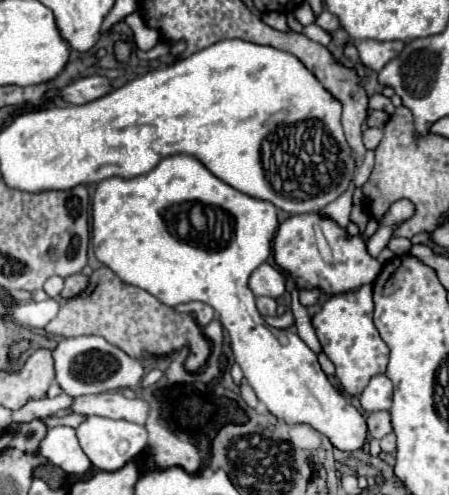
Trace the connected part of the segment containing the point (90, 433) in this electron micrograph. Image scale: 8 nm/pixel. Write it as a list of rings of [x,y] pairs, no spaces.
[[[88,417],[80,427],[76,427],[78,441],[92,461],[92,465],[100,471],[118,471],[128,461],[136,459],[144,449],[148,441],[148,433],[142,425],[130,423],[130,421],[114,421],[106,417]]]

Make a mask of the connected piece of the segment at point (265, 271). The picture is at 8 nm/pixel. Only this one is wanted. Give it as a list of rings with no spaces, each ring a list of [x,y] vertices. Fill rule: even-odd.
[[[264,263],[252,273],[250,289],[254,291],[254,295],[266,295],[278,299],[286,291],[286,275],[278,267]]]

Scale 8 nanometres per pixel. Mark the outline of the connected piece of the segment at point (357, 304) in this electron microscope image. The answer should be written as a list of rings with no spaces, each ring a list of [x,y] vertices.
[[[362,285],[354,291],[332,295],[322,309],[312,317],[312,325],[316,335],[322,343],[324,353],[336,367],[336,377],[340,379],[342,387],[350,395],[360,395],[362,389],[368,385],[370,377],[384,373],[388,365],[388,345],[382,341],[378,329],[372,323],[372,285]]]

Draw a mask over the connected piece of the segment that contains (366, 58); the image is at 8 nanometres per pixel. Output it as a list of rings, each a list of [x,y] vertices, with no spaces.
[[[360,41],[358,55],[368,69],[380,71],[390,59],[398,57],[402,47],[402,41]]]

